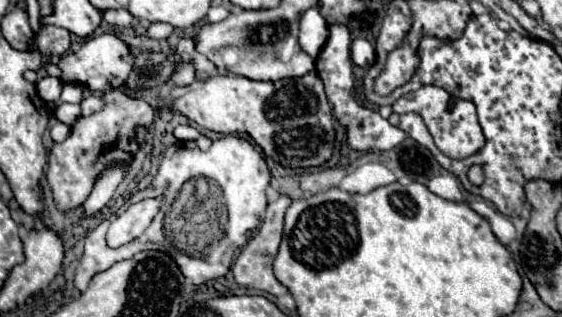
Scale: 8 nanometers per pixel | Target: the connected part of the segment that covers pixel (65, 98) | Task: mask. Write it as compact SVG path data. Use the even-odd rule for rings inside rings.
M63 85L63 93L59 103L79 103L83 99L83 87L81 85Z

